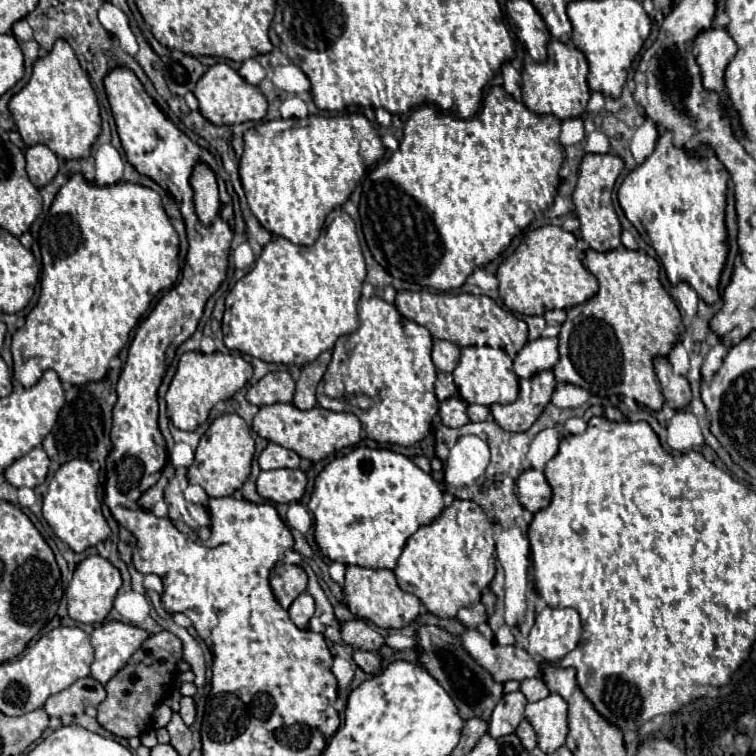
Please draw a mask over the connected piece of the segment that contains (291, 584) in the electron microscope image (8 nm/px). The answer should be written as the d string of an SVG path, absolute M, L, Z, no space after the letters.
M278 562L270 572L270 588L282 608L288 608L298 594L306 590L308 576L300 566Z

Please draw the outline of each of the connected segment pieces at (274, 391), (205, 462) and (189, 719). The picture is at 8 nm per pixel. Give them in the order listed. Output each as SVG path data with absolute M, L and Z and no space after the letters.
M270 372L262 380L258 380L254 386L248 388L246 398L248 402L256 406L276 404L276 402L290 402L294 396L294 380L288 372Z
M222 414L210 424L210 428L200 438L196 458L188 468L188 482L202 486L212 498L232 496L234 490L242 488L242 484L250 476L252 458L254 438L250 436L250 426L238 414Z
M182 698L180 700L180 716L182 716L186 726L194 724L194 720L196 720L196 706L194 706L192 698Z

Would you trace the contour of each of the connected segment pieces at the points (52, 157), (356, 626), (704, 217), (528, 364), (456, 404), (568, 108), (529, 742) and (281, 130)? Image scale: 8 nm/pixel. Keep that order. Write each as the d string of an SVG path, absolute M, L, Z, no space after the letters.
M44 144L30 146L26 150L26 172L36 188L46 186L54 178L54 174L58 172L56 154Z
M360 618L344 622L340 628L340 634L346 644L368 650L368 652L376 652L380 646L384 646L384 638Z
M666 130L660 134L654 152L640 166L636 166L618 188L618 202L626 218L636 226L638 234L656 250L662 266L666 268L668 280L672 284L688 282L706 304L714 304L720 298L718 282L728 256L724 224L728 178L728 170L710 148L702 148L696 152L676 148L672 144L672 134Z
M538 338L528 342L514 358L514 372L520 378L532 378L534 374L542 372L542 370L550 370L554 364L558 362L558 338Z
M452 396L444 402L440 402L440 418L442 424L448 428L460 428L464 424L468 424L468 414L466 414L468 404L460 398L460 396Z
M550 40L548 56L544 62L532 62L522 68L522 102L536 114L554 114L560 120L578 118L586 112L586 104L590 98L590 88L586 82L588 62L584 54L576 48L568 48L568 44Z
M522 720L522 722L520 722L516 734L518 734L518 738L522 740L522 744L524 744L524 748L526 748L528 752L530 752L532 748L536 748L536 732L534 732L534 728L530 726L528 720Z
M362 114L348 116L306 116L306 118L280 118L260 122L244 134L244 154L240 158L240 180L252 214L274 236L282 236L294 244L310 246L320 236L324 218L336 206L342 206L352 194L366 168L382 160L386 148L380 134Z

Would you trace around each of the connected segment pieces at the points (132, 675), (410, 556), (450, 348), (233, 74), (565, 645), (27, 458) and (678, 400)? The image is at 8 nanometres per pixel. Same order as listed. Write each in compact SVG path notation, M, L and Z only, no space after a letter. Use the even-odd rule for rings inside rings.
M162 630L158 634L152 634L150 640L144 640L138 652L134 652L124 664L124 668L106 684L106 700L98 706L98 722L118 738L132 738L140 736L150 726L152 714L156 710L156 704L164 698L164 684L172 682L176 676L176 664L178 658L182 658L182 642L172 632ZM164 662L166 662L166 674L164 674Z
M456 498L452 506L446 506L434 522L420 526L408 538L404 552L398 558L398 566L394 568L394 574L398 586L404 592L412 592L414 596L418 596L432 614L440 618L454 618L462 606L472 606L480 602L482 588L488 588L494 578L494 562L494 532L488 516L476 502Z
M434 340L432 362L442 372L452 372L460 360L460 348L448 340Z
M218 62L204 72L204 76L198 80L194 88L194 96L198 98L202 116L216 126L240 124L246 120L262 120L268 110L268 102L264 94L256 86L248 84L234 68L230 68L224 62Z
M544 608L530 630L526 652L542 662L560 662L576 648L582 634L582 622L574 608Z
M36 446L28 454L24 454L22 458L14 460L4 470L4 476L16 488L20 488L20 486L36 488L36 486L40 486L46 480L48 464L50 464L50 460L48 460L44 448L42 446Z
M656 356L654 358L654 370L662 384L662 394L666 398L666 404L674 410L682 410L690 404L690 384L684 376L678 376L672 372L672 366L668 362L668 356Z

